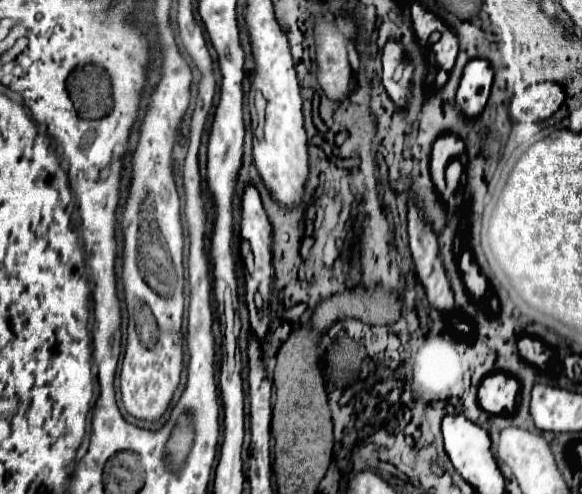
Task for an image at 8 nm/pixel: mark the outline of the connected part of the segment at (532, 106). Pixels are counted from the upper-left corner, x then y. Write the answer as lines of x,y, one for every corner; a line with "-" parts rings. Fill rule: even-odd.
539,82
523,94
513,96
509,114
515,122
539,122
549,118
565,100
565,92
555,82

